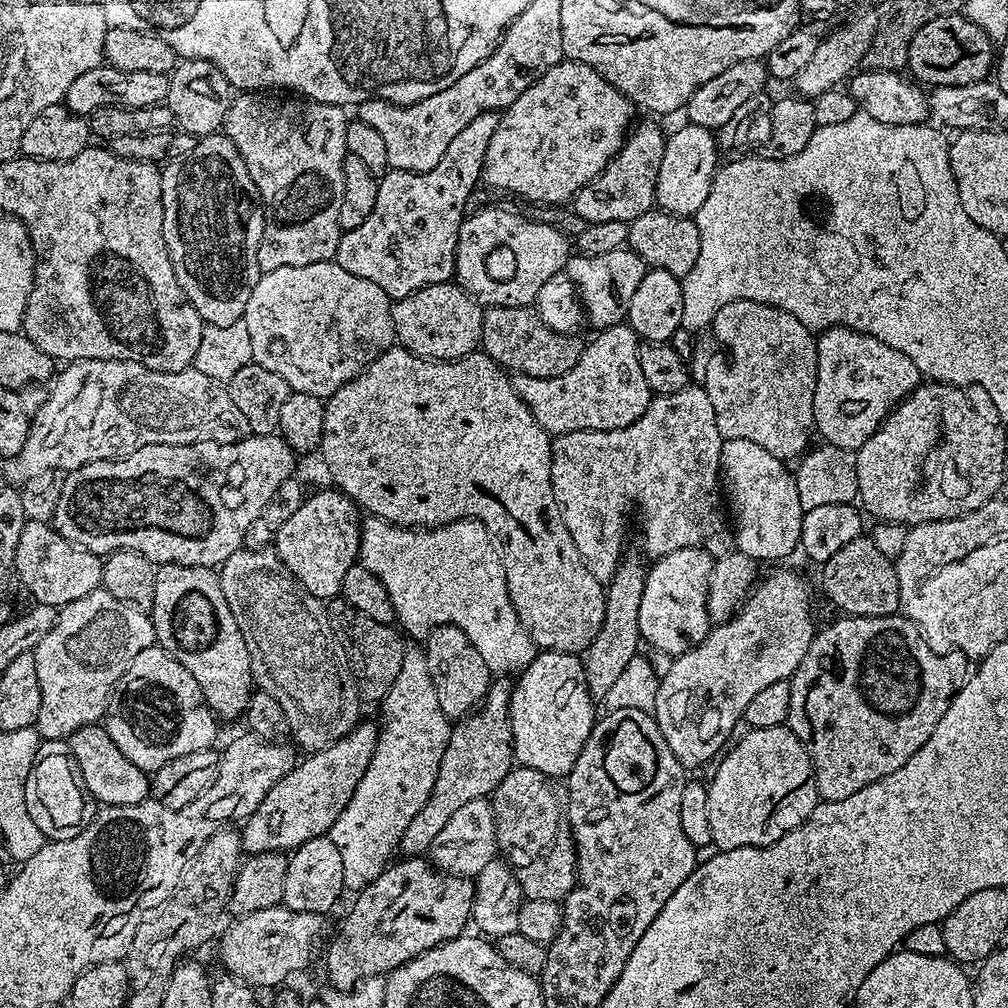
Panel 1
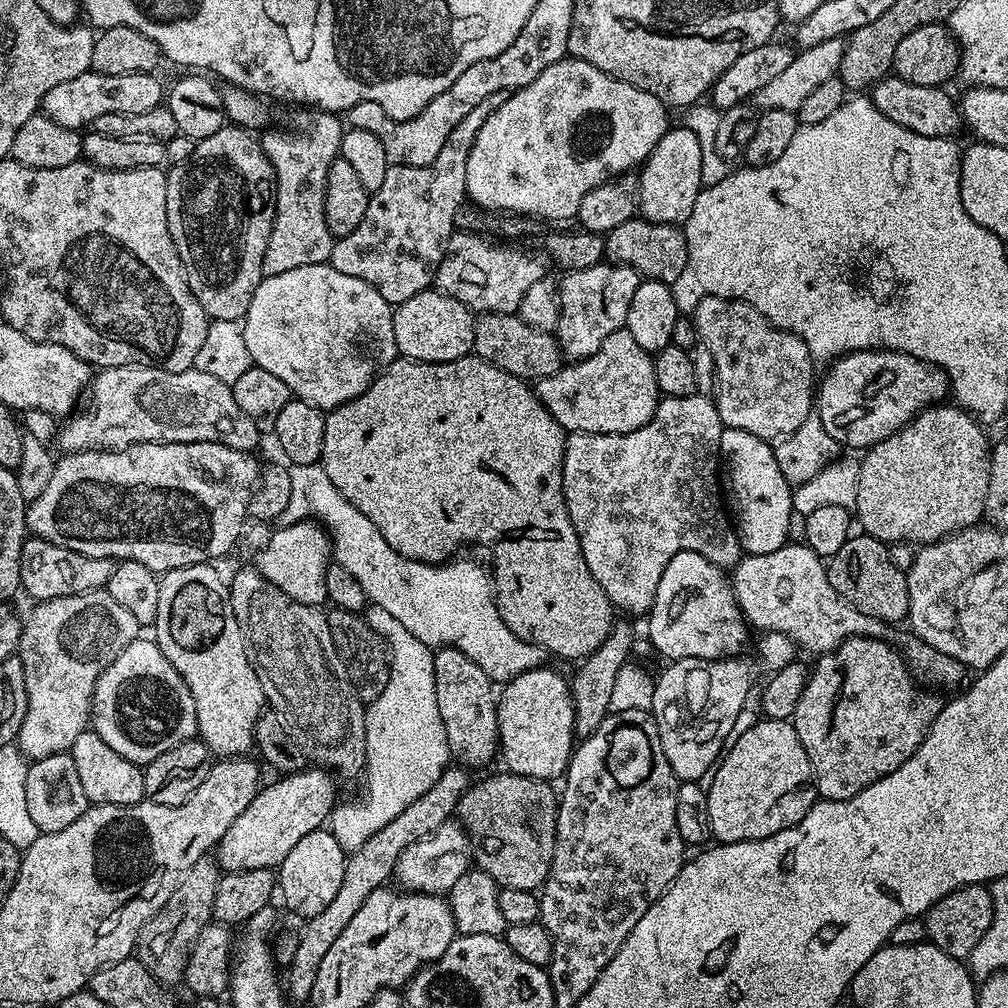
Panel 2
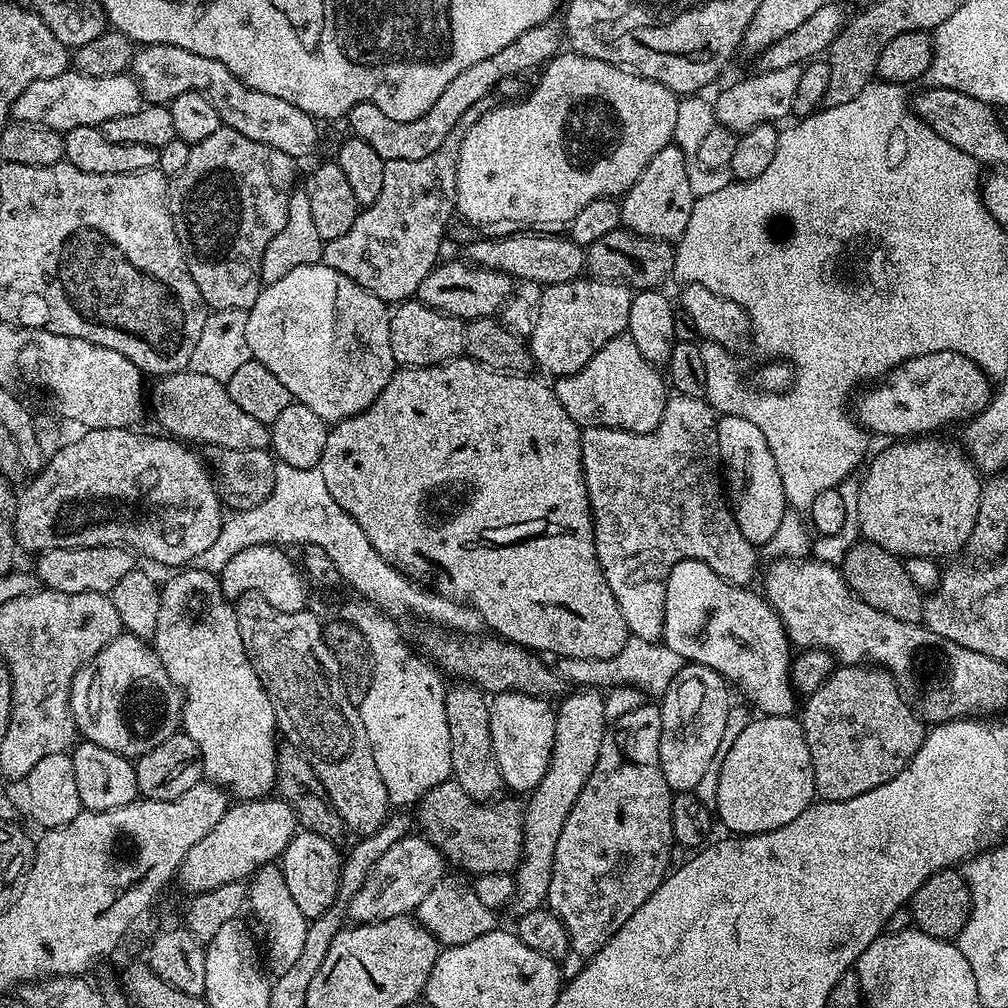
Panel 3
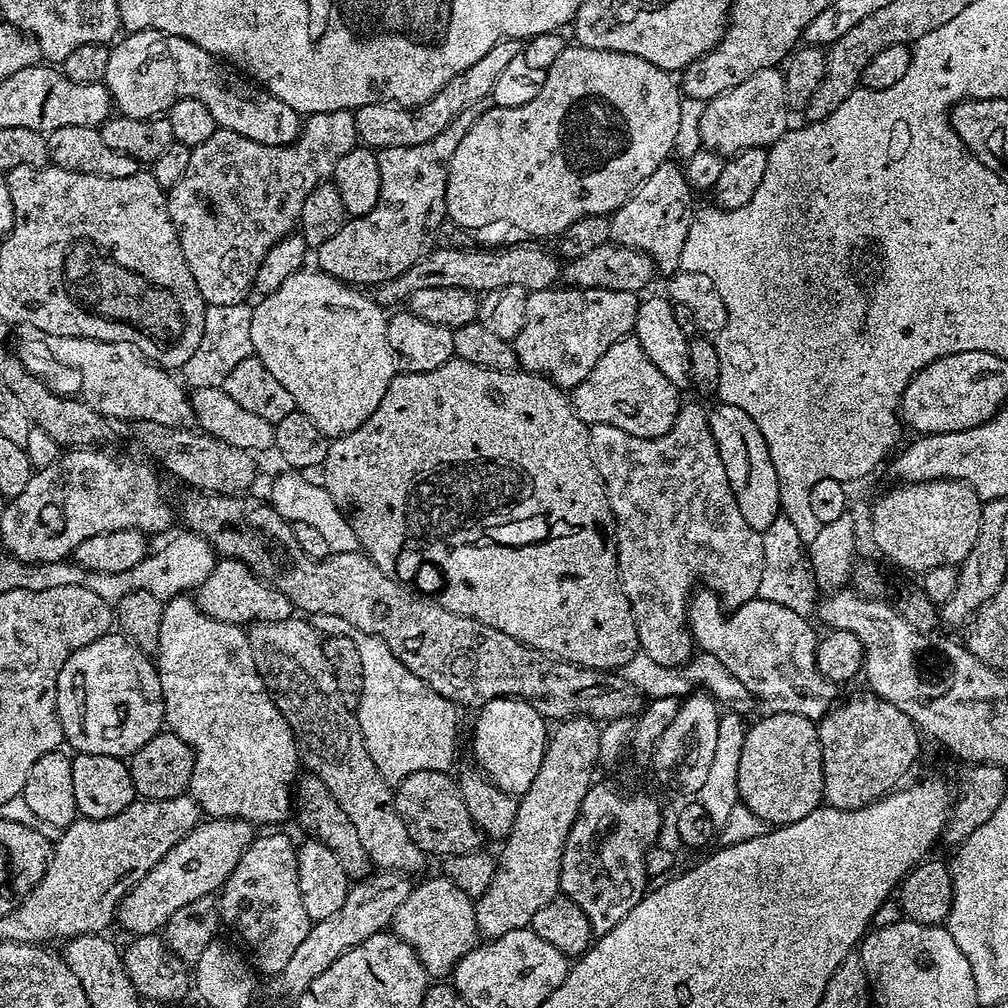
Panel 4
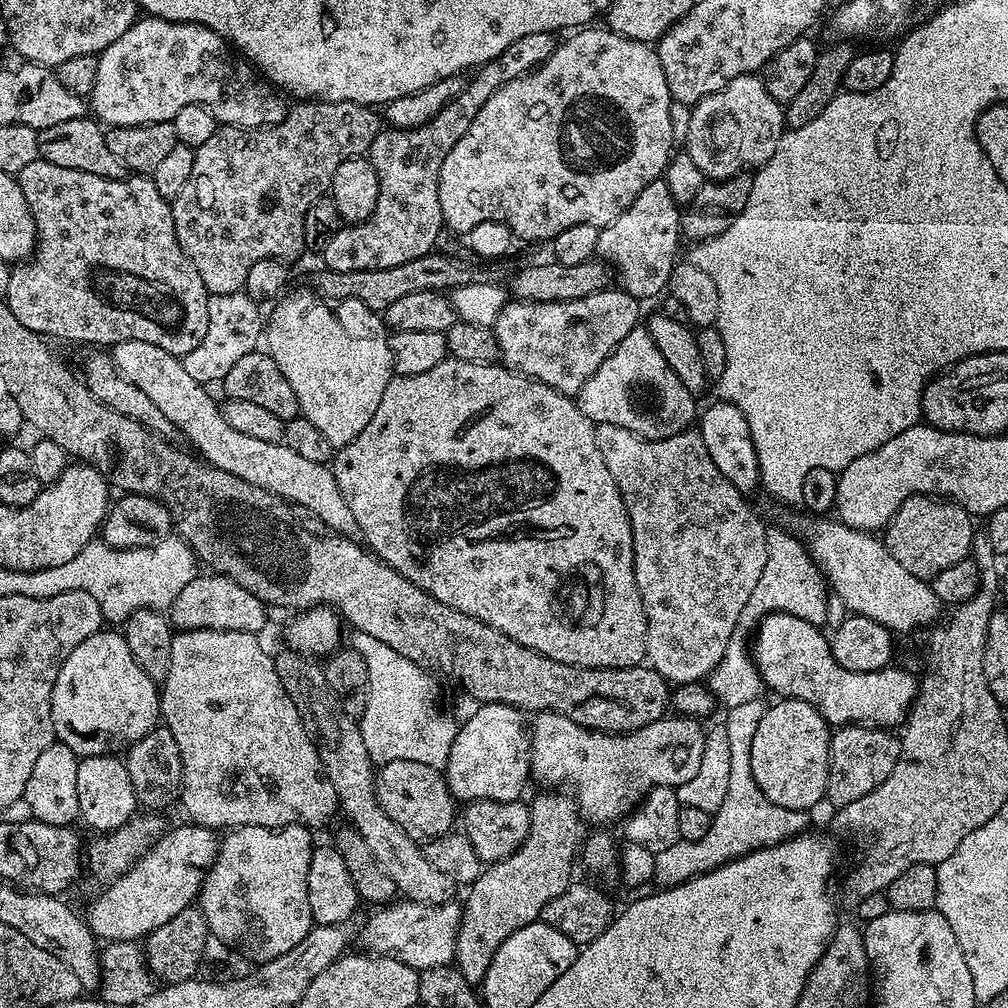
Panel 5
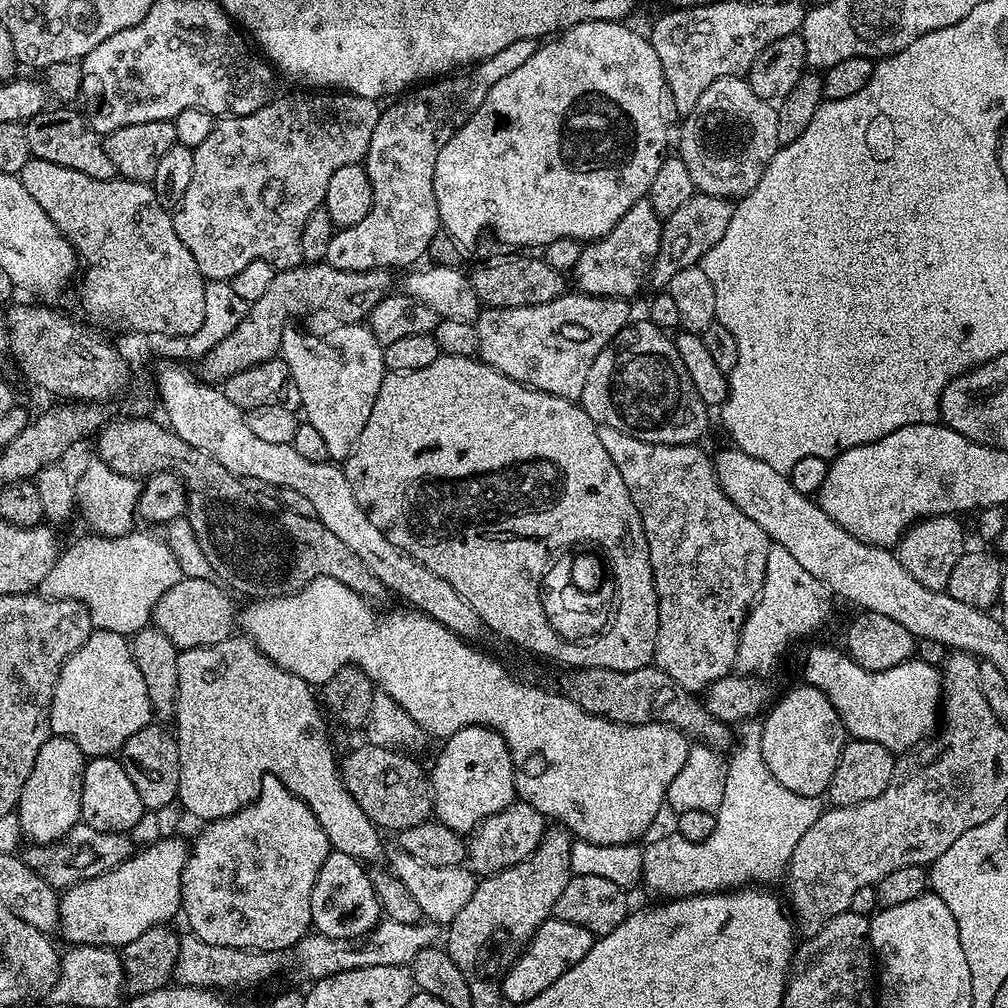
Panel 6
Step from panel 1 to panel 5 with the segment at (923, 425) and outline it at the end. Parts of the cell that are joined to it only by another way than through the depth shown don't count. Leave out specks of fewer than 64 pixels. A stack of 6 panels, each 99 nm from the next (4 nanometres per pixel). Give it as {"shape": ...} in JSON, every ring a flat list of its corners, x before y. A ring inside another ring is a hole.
{"shape":[[911,496,902,502,896,511,896,516,883,529,884,544,914,574,923,580,932,581,935,576,942,574,954,562,969,559,972,551,974,531,972,532,973,517,960,504,934,496]]}

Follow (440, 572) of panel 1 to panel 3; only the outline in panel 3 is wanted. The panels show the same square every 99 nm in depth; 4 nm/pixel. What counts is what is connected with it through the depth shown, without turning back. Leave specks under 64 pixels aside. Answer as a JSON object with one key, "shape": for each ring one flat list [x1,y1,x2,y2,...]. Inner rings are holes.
{"shape":[[277,463,274,490,270,498,245,512,233,511,225,515,224,527,220,529,210,550,202,550,198,566,207,572,219,574,226,562,230,562,230,558,238,554,238,550,259,544,322,546,340,571,343,581,358,591,355,593,381,609,413,612,424,620,441,624,444,627,441,629,451,630,456,634,472,634,481,627,480,615,473,608,417,586,395,564,386,562,382,554,378,554,378,550,370,546,370,538,362,534,362,526,358,526,358,522,354,522,354,518,350,518,350,514,346,514,346,510,342,510,342,506,338,506,334,498,330,498,330,490,326,490,326,478,322,478,319,467,299,468]]}

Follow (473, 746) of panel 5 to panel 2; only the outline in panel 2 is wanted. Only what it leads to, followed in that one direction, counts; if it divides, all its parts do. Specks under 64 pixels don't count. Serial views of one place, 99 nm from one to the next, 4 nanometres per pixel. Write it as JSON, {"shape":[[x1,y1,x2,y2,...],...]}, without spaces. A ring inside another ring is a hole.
{"shape":[[548,667,535,668,526,674,518,674,518,678,507,681,498,692,496,717,500,727,498,752,502,760,504,756,503,767,519,776,552,782,555,781,555,776,563,777,568,771,568,762,574,751,576,727,574,726,574,702,569,681,565,677,563,680,554,669]]}

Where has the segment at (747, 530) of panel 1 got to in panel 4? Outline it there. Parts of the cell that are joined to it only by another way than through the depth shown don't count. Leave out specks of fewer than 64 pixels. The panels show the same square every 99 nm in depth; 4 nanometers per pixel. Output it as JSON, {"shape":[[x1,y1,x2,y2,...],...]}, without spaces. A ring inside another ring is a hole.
{"shape":[[716,402,710,408,708,425,720,451,722,466,726,466,726,478,738,502,738,511,755,532,764,533,766,526,770,526,770,522,774,522,781,511,778,474,774,470,774,462,770,462,770,450,766,450,766,438,762,438,762,430,754,426,754,418,750,418,746,410,738,410,738,406,723,402]]}

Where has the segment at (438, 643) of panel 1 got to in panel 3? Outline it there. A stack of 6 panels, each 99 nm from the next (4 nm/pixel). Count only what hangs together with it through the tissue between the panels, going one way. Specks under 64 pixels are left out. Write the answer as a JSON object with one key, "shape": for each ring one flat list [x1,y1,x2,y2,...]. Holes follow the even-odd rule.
{"shape":[[456,682,445,691,444,701,446,724,450,726,450,766,456,784,462,786,470,798,481,802,495,801,506,785,502,770,498,770,490,738,489,697,471,682]]}

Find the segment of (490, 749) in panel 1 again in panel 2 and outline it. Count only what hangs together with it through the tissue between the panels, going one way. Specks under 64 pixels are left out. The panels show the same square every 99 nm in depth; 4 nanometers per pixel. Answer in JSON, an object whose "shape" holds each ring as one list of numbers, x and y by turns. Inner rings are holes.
{"shape":[[444,771,432,789,410,803,402,814,398,814,393,821,386,823,386,826,378,830,376,834,371,834,362,846,358,846,356,851,345,859,342,886,338,889,338,895,330,901,330,906,326,906,326,910,322,910,322,914,314,914,314,918,304,920,301,923,300,937,295,937,296,949,292,955,291,964,286,968,289,976,286,996,289,1001,307,1001,311,997,314,978,318,978,318,966,322,966,322,958,326,958,326,950,334,946,338,934,346,930,350,918,358,914,362,902,370,898,372,891,375,888,385,887,393,879,396,863,400,860,402,850,418,842,418,838,426,838,426,834,434,834,438,826,449,823,453,819,456,804,470,787,470,779,468,780,467,771,452,771]]}

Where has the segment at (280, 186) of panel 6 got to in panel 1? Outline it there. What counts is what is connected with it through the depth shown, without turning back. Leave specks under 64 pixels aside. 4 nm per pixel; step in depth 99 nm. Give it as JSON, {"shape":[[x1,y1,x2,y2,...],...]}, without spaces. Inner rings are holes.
{"shape":[[213,134,211,136,199,137,197,146,193,152,185,154,181,160,175,158,169,159,163,165,160,174,160,201,162,202,162,238,164,245,168,251,168,257,172,263,172,269,176,275,176,281,180,287,180,293,184,295,187,304,192,307,196,315,200,317,205,325,214,328,225,328,231,324,241,323,244,307,248,301,248,295,252,292,257,280,260,279,262,273,258,266,258,258,256,257,256,245,260,239,261,221,252,213,252,204,248,201,248,196,244,193,244,184,246,188,246,165,244,159,238,154,238,150,233,146,230,137,223,134]]}

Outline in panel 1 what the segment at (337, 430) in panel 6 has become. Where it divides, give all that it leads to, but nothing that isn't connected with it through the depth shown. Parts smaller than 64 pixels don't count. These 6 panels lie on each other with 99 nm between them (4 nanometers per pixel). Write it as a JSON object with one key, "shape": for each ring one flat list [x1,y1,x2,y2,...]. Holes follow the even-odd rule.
{"shape":[[323,260,322,262,314,262,310,266,282,266,278,270,270,270,263,273,257,280,252,292,248,295,248,301,244,307,242,317,244,329,250,334,250,350,255,363,260,364,268,372,273,372,285,385,289,384,292,392,305,392,311,396,319,396,327,398,336,391,340,385,352,379,361,368,364,367,365,357,360,357,364,352,367,344,380,344,384,346,390,340,390,297,378,286,374,286,374,282,366,282,366,278,358,278,354,274,350,274,350,270,342,270,342,266,338,266,335,262]]}

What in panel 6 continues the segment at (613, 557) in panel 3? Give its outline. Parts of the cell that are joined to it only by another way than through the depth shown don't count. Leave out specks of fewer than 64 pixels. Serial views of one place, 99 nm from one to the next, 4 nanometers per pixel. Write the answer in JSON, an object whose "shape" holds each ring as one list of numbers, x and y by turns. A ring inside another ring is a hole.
{"shape":[[601,424,598,427,598,439,602,441,602,447,606,454,610,454,614,466,618,466,618,474,622,474,622,482,626,482,626,490,630,490,630,498,634,498,634,506,642,514,642,526,646,530,646,542,650,546,650,566,654,570,654,586,660,601,658,602,658,642,656,643,655,667,661,668,678,686,682,686,686,691,693,694,703,693,708,685,716,680,721,680,729,675,736,668,736,655,738,654,738,642,740,641,740,631,744,625,744,620,748,616,748,609,752,607,755,599,759,596,764,585,764,575,766,574,766,554,770,547,768,535,722,490,722,486,716,481,716,466,711,455,700,449,696,444,655,444,654,442,642,442,638,438,628,436,622,430,614,430,614,426]]}

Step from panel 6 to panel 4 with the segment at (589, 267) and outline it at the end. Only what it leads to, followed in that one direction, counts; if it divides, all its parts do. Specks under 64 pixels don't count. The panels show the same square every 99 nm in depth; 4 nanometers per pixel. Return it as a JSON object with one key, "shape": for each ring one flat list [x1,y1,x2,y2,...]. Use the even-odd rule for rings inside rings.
{"shape":[[672,163,658,166,658,170,639,184,632,197,610,216,611,243,645,252,656,263,656,271,660,274,671,274,679,269,682,246,686,243,694,215,694,189,688,185,683,167]]}

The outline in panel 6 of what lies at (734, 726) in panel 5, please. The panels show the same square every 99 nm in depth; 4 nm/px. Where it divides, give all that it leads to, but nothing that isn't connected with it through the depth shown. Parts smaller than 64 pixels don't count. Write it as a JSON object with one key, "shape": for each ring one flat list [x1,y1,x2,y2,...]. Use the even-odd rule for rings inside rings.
{"shape":[[759,719,743,721,736,730,737,740,727,759,727,774,721,805,715,812,713,833,702,842,690,842,679,833,658,842,647,842,642,848,642,884,665,901,702,893,738,890,752,882,770,882,787,869,794,847,814,822,825,811,825,803,818,796,795,794,787,790,772,774,762,758,762,722]]}

